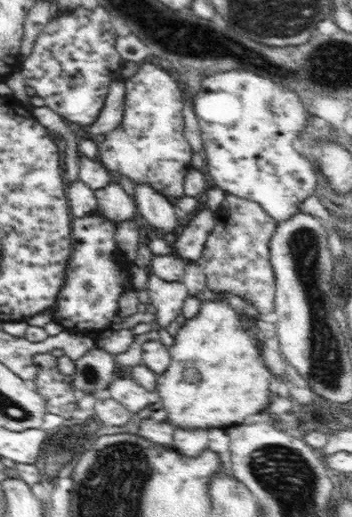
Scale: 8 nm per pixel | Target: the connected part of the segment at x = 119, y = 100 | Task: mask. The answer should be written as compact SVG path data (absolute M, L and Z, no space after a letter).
M124 79L113 81L109 85L109 90L99 117L96 122L89 127L83 128L90 137L97 134L109 134L121 125L125 112L125 89Z

